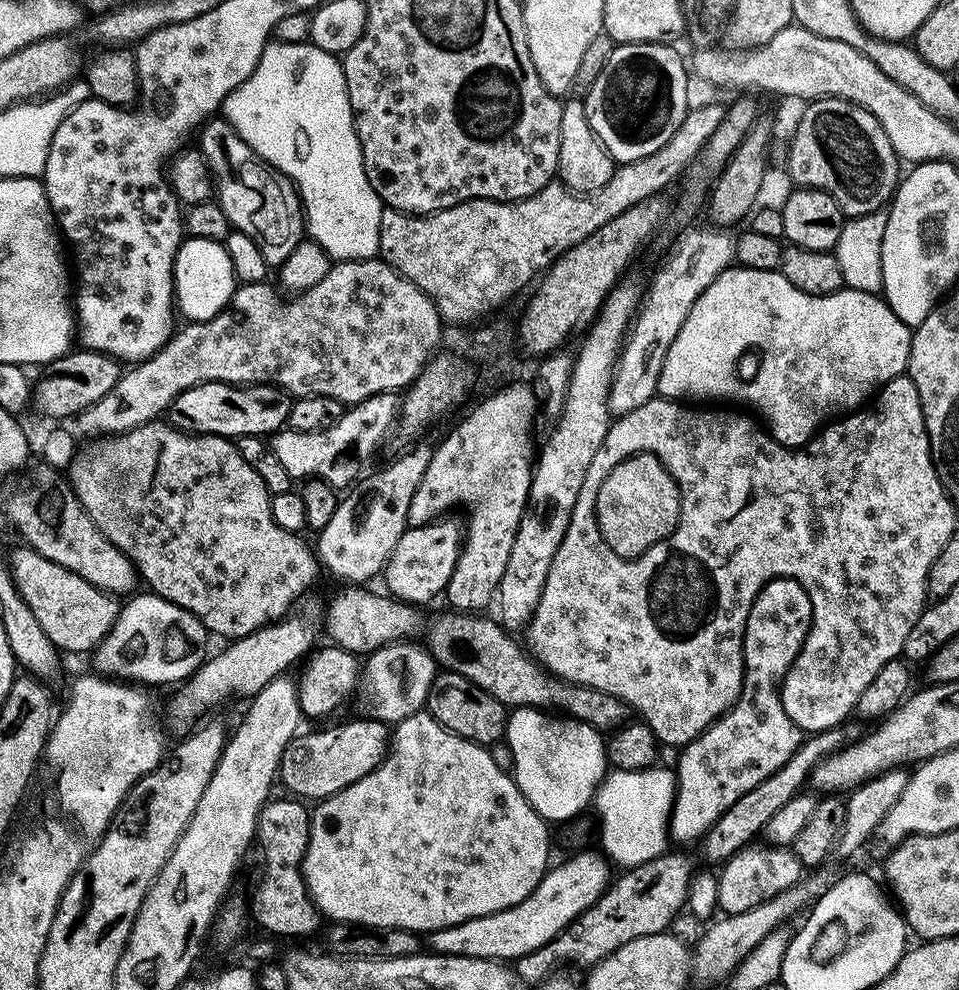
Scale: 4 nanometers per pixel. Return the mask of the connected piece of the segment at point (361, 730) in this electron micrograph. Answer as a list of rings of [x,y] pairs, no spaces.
[[[359,718],[324,728],[321,732],[305,731],[299,737],[300,744],[300,793],[304,802],[319,802],[327,796],[346,790],[358,778],[366,778],[388,757],[390,728],[383,720]]]

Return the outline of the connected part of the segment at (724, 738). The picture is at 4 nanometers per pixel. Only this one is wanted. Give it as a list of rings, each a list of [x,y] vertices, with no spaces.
[[[784,577],[772,579],[764,584],[750,608],[746,620],[746,634],[743,636],[744,682],[736,704],[711,724],[698,738],[679,749],[680,761],[674,764],[676,774],[676,801],[672,804],[672,816],[668,820],[668,830],[673,841],[692,844],[703,841],[708,828],[742,794],[750,794],[758,782],[766,782],[774,770],[782,770],[790,756],[804,743],[806,736],[794,723],[782,706],[779,688],[786,673],[805,644],[806,633],[810,630],[813,617],[811,602],[806,590],[793,579]]]

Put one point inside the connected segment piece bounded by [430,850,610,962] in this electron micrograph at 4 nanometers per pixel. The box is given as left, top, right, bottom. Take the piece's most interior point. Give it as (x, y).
(564, 893)

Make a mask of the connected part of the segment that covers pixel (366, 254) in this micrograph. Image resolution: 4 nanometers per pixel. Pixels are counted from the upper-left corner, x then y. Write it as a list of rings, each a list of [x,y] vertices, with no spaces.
[[[311,42],[269,43],[250,78],[225,98],[222,116],[239,136],[241,144],[250,149],[253,157],[291,181],[300,198],[307,235],[328,257],[336,262],[371,260],[379,253],[378,230],[382,205],[364,173],[360,143],[352,126],[348,92],[344,89],[344,72],[333,53],[315,48]]]

